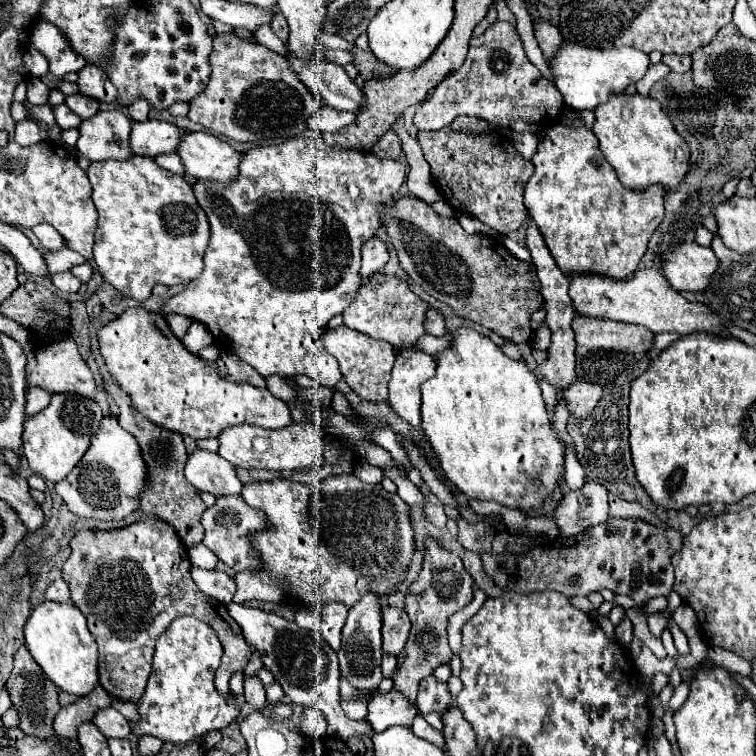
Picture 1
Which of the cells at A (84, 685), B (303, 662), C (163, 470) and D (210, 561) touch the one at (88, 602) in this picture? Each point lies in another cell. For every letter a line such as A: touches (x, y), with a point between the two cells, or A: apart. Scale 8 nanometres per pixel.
A: touches (92, 637)
B: touches (237, 625)
C: touches (172, 528)
D: touches (189, 557)

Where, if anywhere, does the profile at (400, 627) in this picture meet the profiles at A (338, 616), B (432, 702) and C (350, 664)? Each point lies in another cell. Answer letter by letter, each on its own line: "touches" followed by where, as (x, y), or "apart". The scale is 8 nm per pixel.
A: apart
B: apart
C: touches (380, 629)

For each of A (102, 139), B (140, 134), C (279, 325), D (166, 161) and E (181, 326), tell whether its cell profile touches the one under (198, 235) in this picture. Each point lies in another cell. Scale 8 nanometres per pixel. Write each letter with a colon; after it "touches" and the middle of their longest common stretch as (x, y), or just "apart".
A: touches (112, 158)
B: touches (142, 155)
C: touches (209, 233)
D: touches (166, 168)
E: apart

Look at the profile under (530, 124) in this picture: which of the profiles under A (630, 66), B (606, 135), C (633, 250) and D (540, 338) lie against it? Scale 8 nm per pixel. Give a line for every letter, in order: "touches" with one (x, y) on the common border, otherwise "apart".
A: touches (559, 93)
B: apart
C: touches (549, 127)
D: apart

